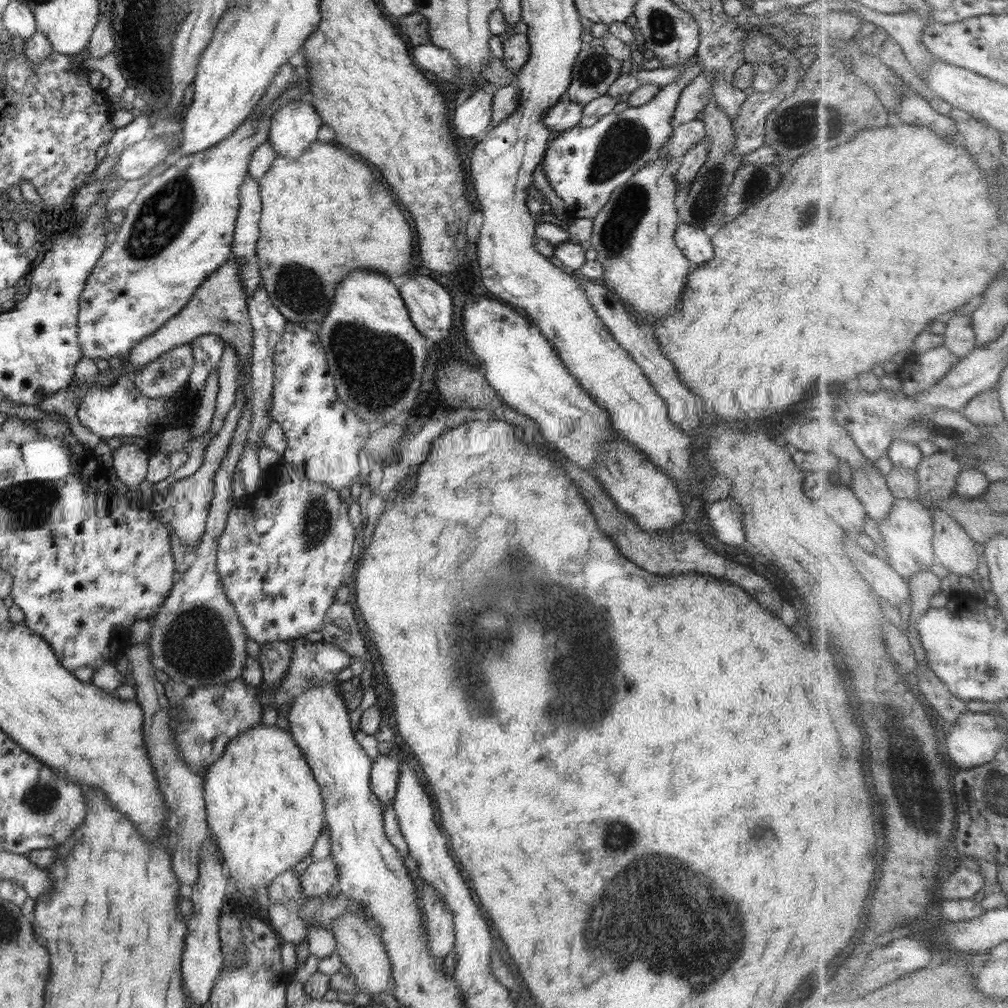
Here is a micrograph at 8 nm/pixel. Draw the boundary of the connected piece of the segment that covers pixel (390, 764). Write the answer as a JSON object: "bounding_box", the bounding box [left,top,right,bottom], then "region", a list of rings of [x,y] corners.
{"bounding_box":[370,755,400,806],"region":[[[378,755],[371,766],[370,784],[372,792],[383,806],[393,803],[399,779],[400,762],[390,756]]]}

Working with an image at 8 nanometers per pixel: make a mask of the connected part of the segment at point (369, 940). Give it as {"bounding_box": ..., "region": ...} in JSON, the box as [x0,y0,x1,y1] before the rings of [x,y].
{"bounding_box":[331,913,391,998],"region":[[[344,913],[331,924],[331,933],[336,939],[335,952],[340,955],[343,966],[349,968],[354,982],[364,993],[375,998],[380,993],[391,994],[391,962],[381,935],[358,913]]]}

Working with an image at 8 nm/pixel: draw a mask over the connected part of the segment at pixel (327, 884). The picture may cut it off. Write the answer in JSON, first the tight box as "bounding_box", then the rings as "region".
{"bounding_box":[299,855,337,897],"region":[[[331,855],[322,860],[314,860],[299,876],[305,896],[324,897],[337,882],[337,868]]]}

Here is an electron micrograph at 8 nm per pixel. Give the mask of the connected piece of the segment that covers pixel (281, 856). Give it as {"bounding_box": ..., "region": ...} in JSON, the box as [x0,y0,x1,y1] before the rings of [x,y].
{"bounding_box":[203,723,325,898],"region":[[[260,723],[232,739],[223,755],[208,767],[203,778],[203,797],[212,838],[217,843],[226,873],[233,877],[231,889],[240,891],[247,898],[268,889],[278,874],[311,856],[325,821],[321,788],[306,757],[290,731],[284,731],[276,724],[266,726]]]}

